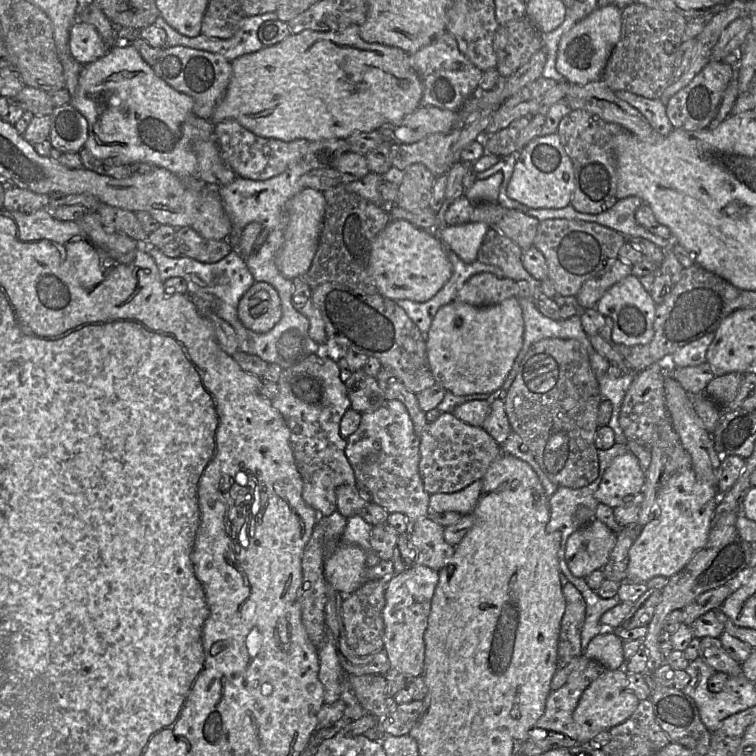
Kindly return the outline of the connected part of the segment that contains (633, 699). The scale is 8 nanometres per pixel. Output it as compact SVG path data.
M624 668L605 670L583 692L576 709L573 720L576 724L580 744L588 742L601 731L609 731L612 727L627 720L636 710L640 700L629 687L628 673Z

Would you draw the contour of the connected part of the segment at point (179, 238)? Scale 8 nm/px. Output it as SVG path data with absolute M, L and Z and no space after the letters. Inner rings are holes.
M187 226L177 229L174 241L177 242L182 256L203 263L218 262L233 249L232 243L228 239L207 239Z

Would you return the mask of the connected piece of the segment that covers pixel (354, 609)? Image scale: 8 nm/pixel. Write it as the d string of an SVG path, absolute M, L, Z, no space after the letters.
M387 578L367 581L342 603L342 620L345 627L347 644L358 657L365 657L384 649L382 610L385 606L387 582Z

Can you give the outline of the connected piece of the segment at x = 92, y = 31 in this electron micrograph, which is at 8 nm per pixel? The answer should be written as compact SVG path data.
M79 20L70 29L69 47L71 55L80 65L90 64L108 52L95 27Z

